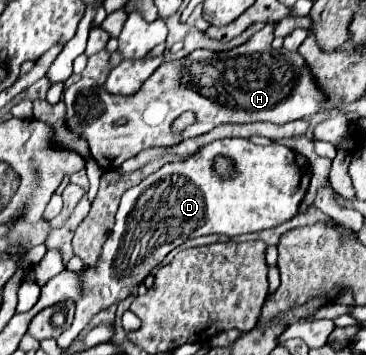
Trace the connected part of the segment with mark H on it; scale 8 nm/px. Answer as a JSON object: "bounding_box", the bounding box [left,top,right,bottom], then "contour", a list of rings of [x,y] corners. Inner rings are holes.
{"bounding_box":[65,24,327,168],"contour":[[[267,24],[261,32],[249,38],[239,48],[233,48],[229,52],[211,52],[211,50],[195,50],[189,56],[173,62],[163,62],[141,86],[137,94],[133,96],[115,96],[109,94],[103,86],[95,86],[93,78],[81,78],[79,82],[71,84],[65,90],[65,104],[67,104],[67,126],[71,132],[83,136],[89,142],[93,160],[103,168],[119,168],[125,160],[137,156],[141,150],[147,148],[169,148],[177,146],[187,138],[195,138],[201,134],[211,132],[215,126],[221,124],[251,124],[251,122],[273,122],[273,124],[287,124],[293,120],[309,118],[313,114],[319,114],[327,108],[327,96],[325,90],[317,84],[315,76],[309,72],[309,66],[299,56],[299,52],[279,50],[275,52],[271,48],[273,42],[273,24]],[[183,112],[193,112],[195,122],[181,130],[173,130],[173,120],[181,116]],[[117,118],[127,118],[125,126],[115,126]]]}

